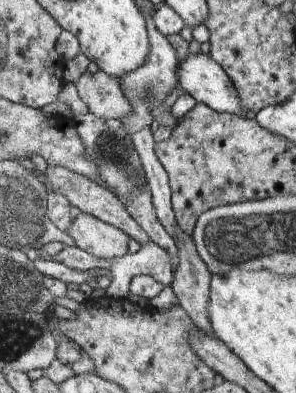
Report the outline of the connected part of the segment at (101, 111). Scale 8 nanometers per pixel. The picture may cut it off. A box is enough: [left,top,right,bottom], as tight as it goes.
[75,72,132,120]

